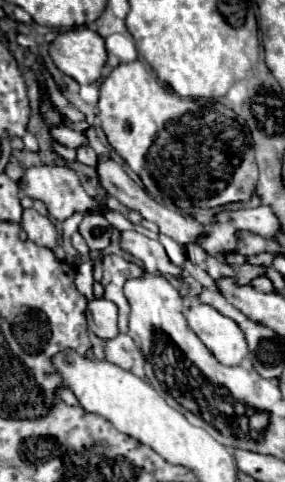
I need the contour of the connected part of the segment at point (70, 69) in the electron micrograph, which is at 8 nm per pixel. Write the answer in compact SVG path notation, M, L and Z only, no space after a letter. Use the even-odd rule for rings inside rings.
M90 28L60 32L50 44L50 56L54 64L78 84L92 84L100 80L106 64L104 38Z

